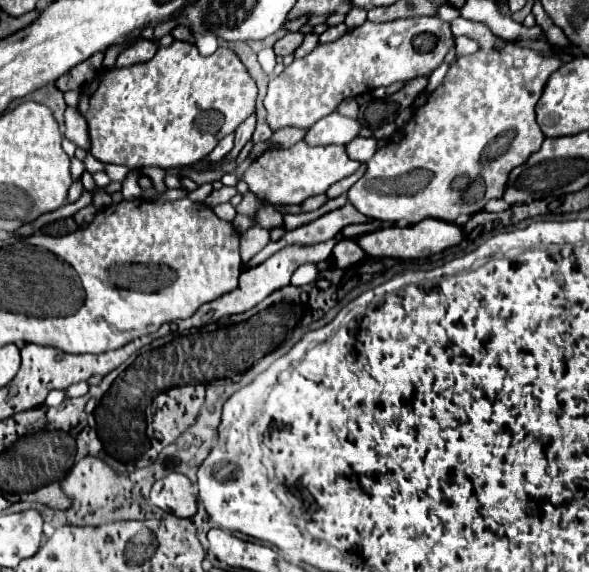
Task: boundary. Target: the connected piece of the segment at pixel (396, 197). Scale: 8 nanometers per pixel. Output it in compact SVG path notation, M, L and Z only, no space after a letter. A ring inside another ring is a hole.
M463 17L453 19L451 29L453 33L463 33L475 39L479 43L479 51L469 57L461 57L453 67L449 67L441 85L427 93L427 103L419 107L413 119L369 159L365 175L347 193L355 209L371 219L391 221L395 225L403 223L403 227L411 227L429 217L453 223L461 213L477 213L487 205L489 199L503 197L509 173L523 165L531 153L539 151L545 139L535 121L535 105L549 77L561 67L561 59L519 47L513 41L493 35L487 25L467 21ZM477 185L481 187L479 199L467 201L465 193L471 193Z

